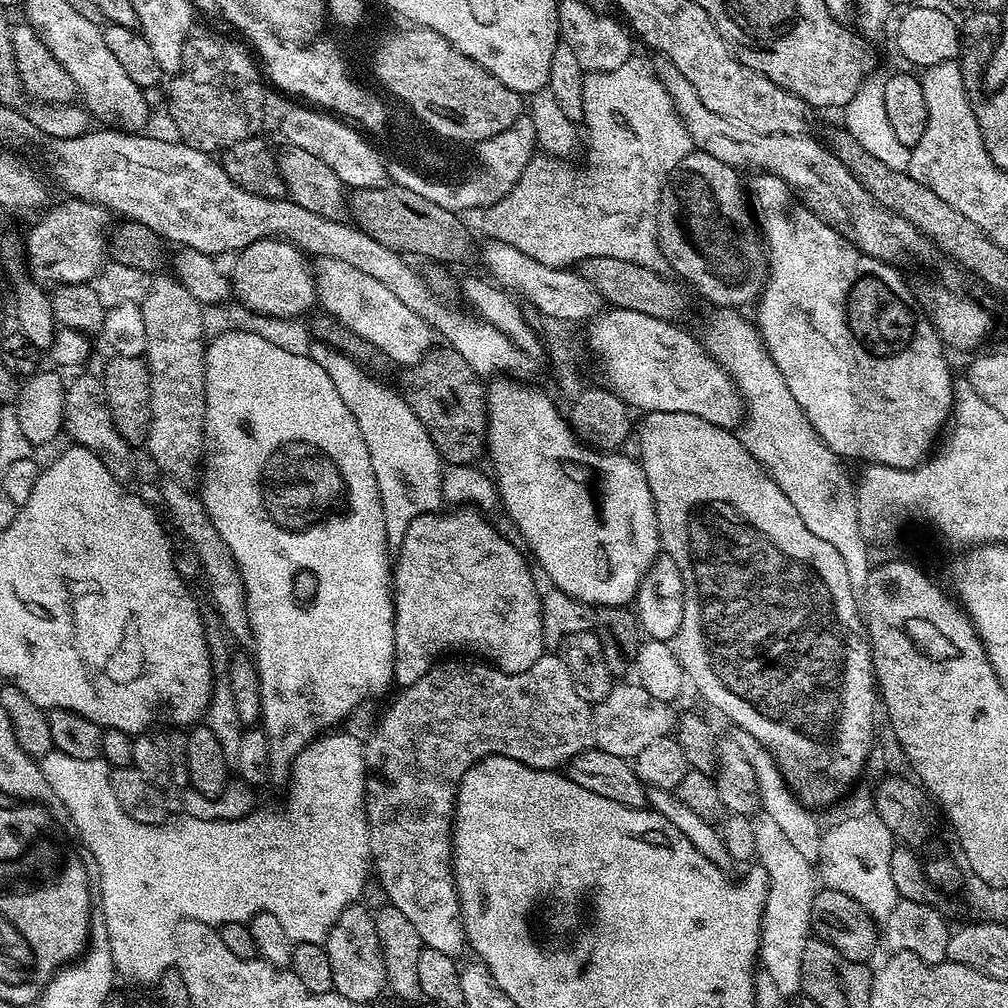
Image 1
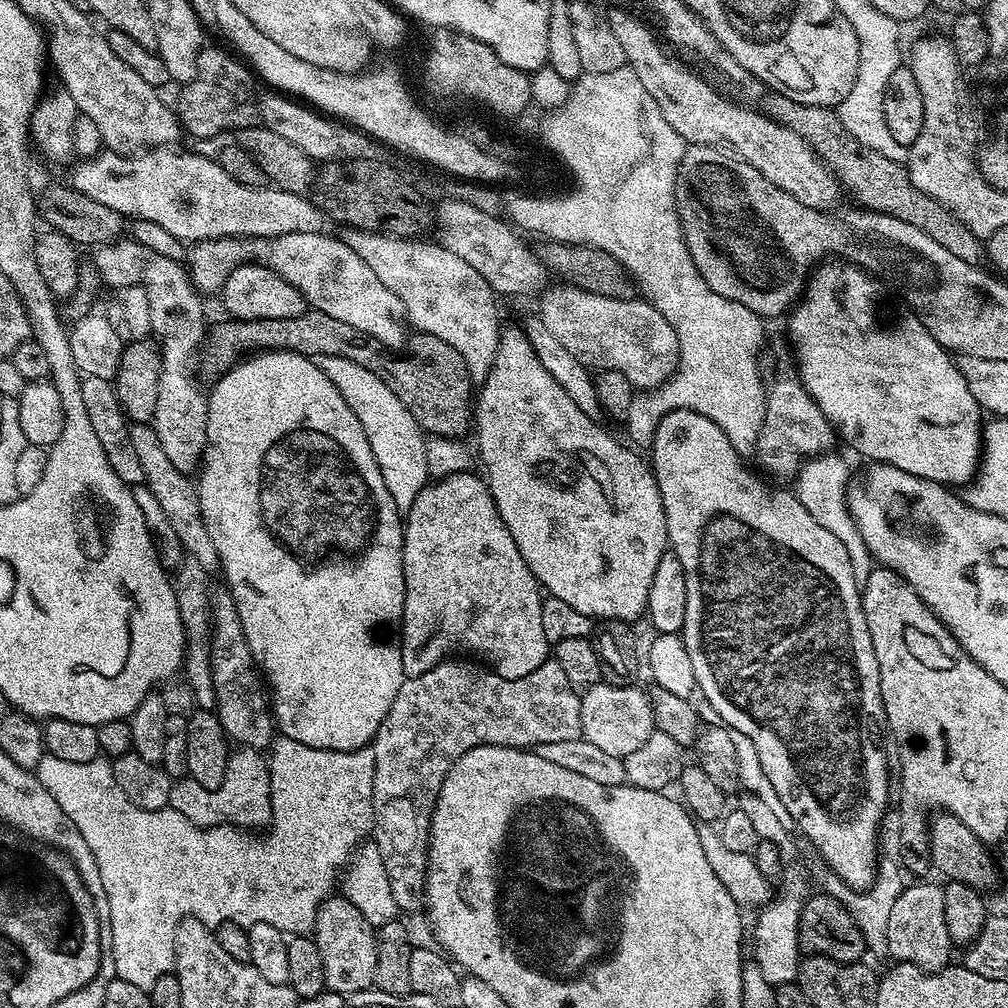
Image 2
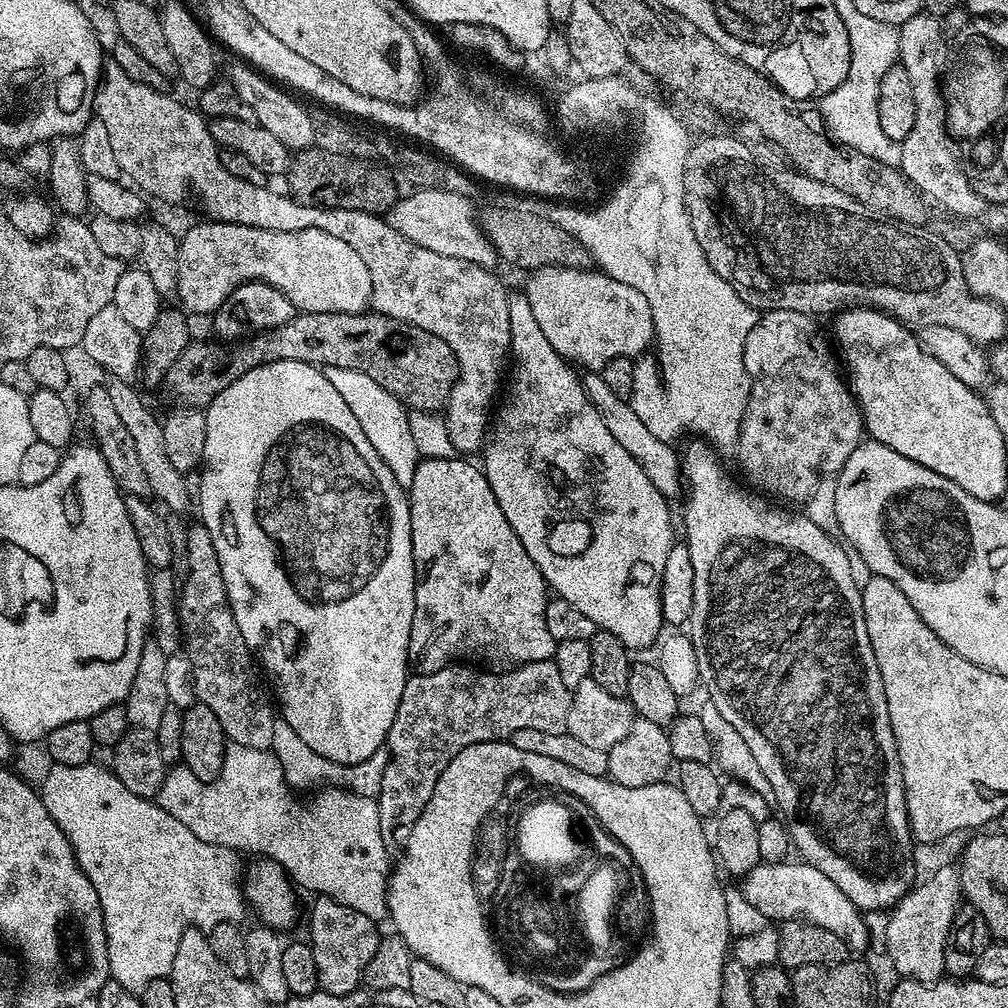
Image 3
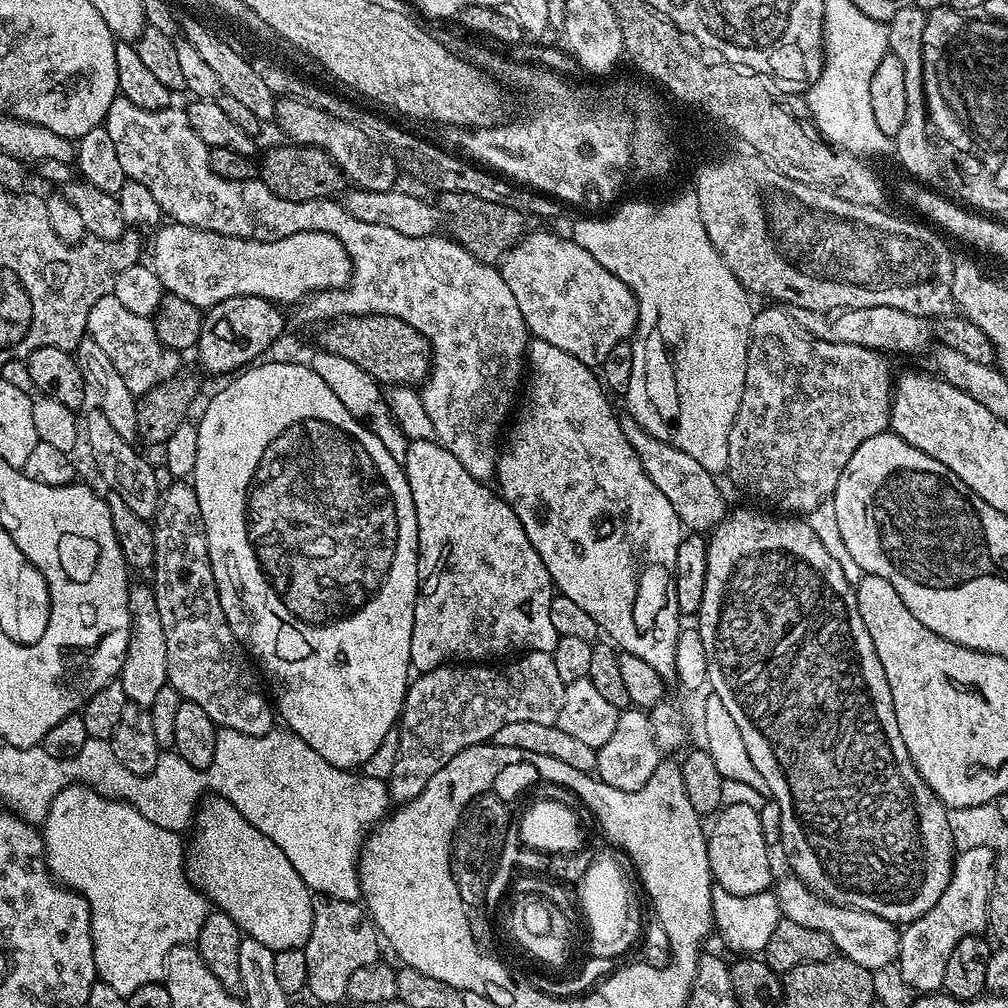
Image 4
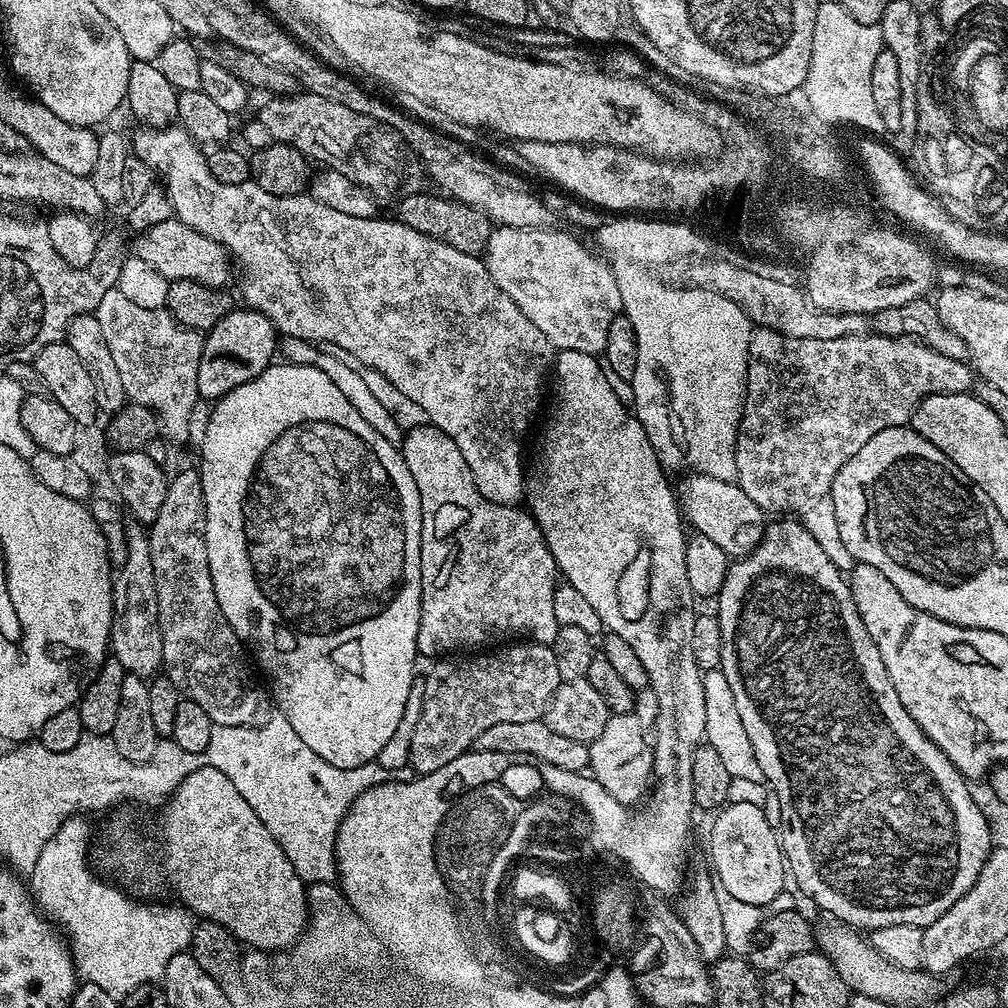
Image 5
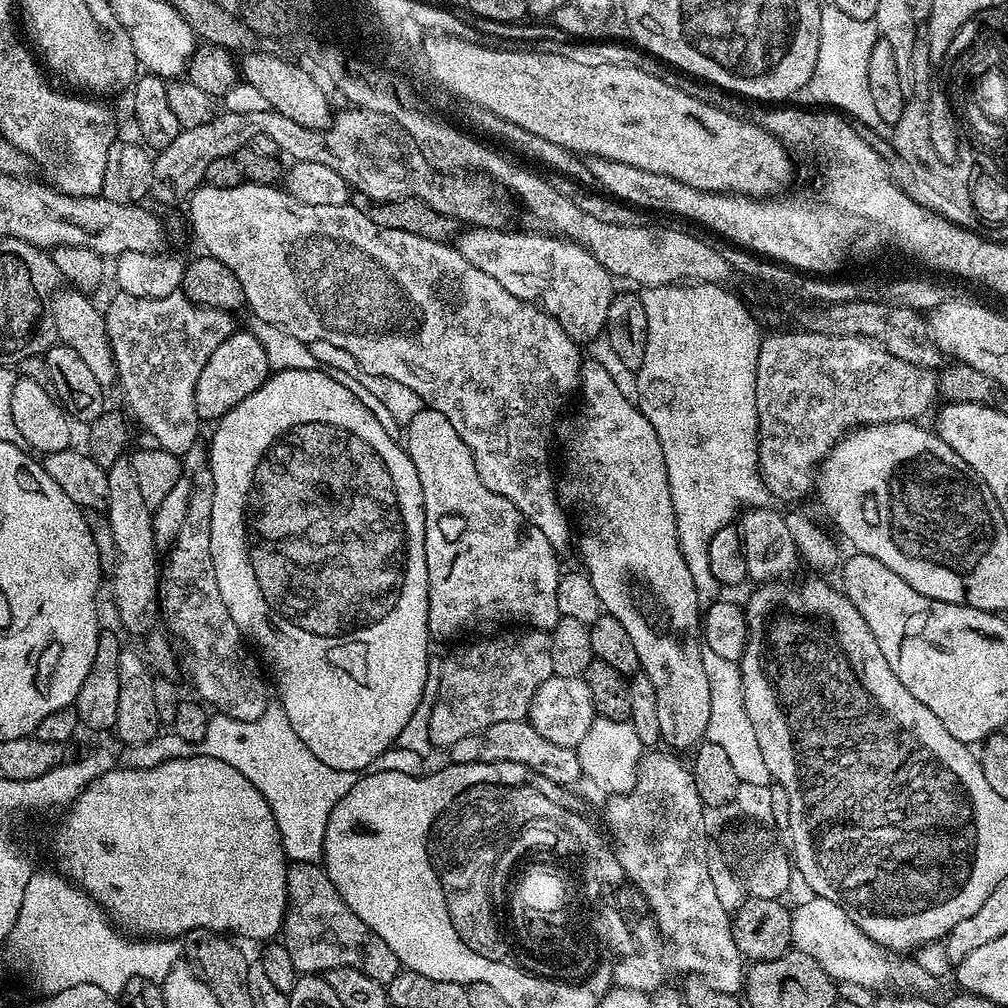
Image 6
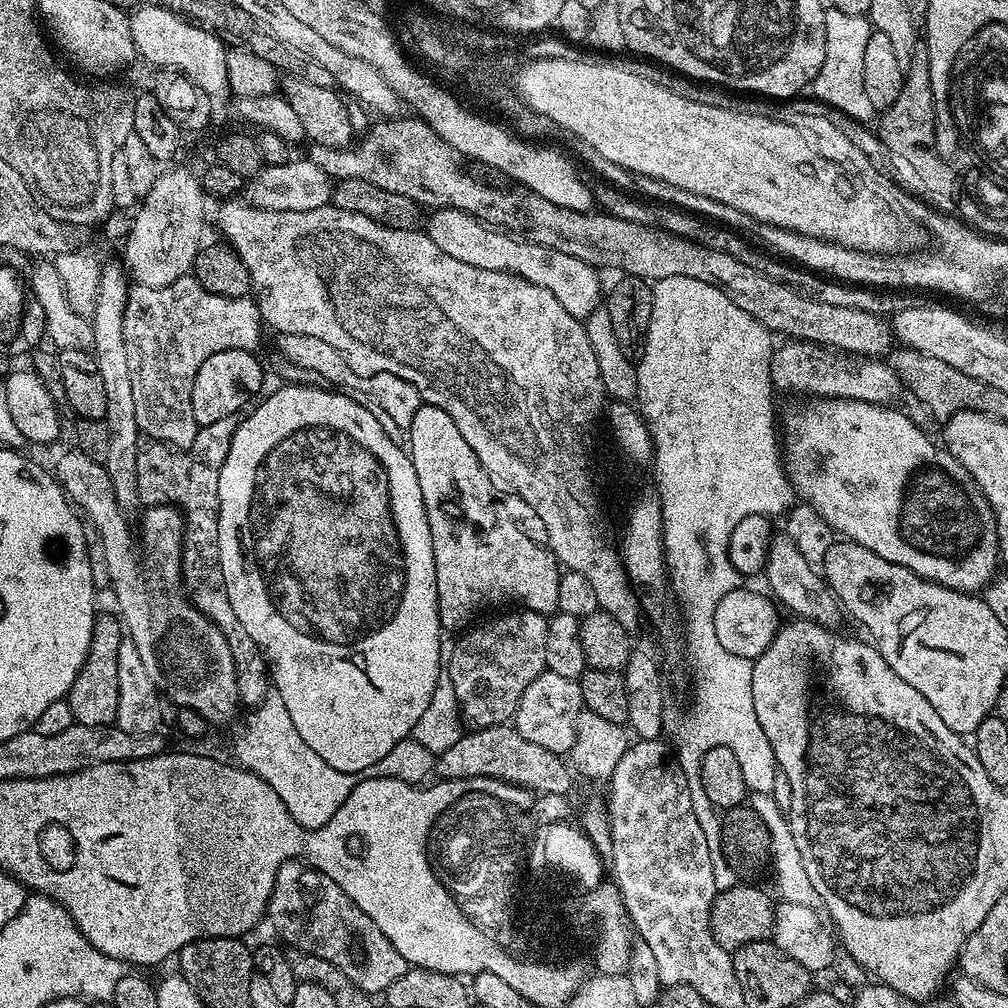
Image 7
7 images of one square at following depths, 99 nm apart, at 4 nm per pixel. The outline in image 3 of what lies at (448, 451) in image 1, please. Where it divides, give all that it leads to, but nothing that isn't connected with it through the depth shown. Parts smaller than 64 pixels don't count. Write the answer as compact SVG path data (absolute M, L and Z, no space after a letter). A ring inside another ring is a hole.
M375 310L300 312L282 326L274 326L265 332L245 336L243 340L237 340L231 346L212 340L193 339L164 376L163 387L168 388L169 394L177 400L177 405L204 410L213 398L222 394L226 386L230 386L230 382L242 378L242 374L258 366L270 362L306 362L324 368L342 366L346 370L362 370L362 374L367 374L374 378L374 382L378 382L378 386L390 390L390 394L394 394L394 398L401 400L411 411L439 413L447 405L450 390L460 373L454 350L450 350L450 346L446 346L446 342L442 342L438 334L430 334L430 330L422 330L404 320L381 316Z

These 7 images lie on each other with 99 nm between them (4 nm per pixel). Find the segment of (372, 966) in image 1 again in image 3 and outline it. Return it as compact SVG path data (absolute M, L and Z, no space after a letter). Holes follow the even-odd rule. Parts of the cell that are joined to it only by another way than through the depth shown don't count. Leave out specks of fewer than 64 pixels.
M316 896L312 904L312 937L310 943L314 950L314 963L318 965L319 991L330 994L346 994L361 987L364 971L378 950L381 933L372 936L377 921L342 906L328 896Z

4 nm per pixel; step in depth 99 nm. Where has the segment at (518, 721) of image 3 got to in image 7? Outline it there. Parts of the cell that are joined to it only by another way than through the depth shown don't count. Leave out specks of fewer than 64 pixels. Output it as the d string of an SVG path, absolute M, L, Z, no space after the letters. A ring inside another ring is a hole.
M509 612L512 612L509 616L469 627L463 633L465 636L453 646L452 657L446 660L463 719L476 728L509 723L516 715L526 686L546 670L549 617L543 612Z

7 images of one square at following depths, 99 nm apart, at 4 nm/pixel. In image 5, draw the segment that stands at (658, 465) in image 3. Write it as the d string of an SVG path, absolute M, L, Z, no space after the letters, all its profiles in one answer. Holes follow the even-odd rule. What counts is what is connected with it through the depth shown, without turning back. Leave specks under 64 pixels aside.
M689 475L682 492L682 516L701 536L722 546L729 558L747 556L764 538L766 514L746 498L746 490L730 480L719 480L713 476Z

